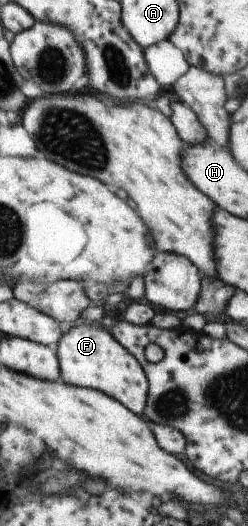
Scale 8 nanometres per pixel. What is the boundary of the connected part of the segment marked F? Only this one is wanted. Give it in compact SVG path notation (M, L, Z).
M78 322L65 327L55 347L60 378L64 383L100 390L128 411L142 417L148 382L135 357L123 348L102 326Z

